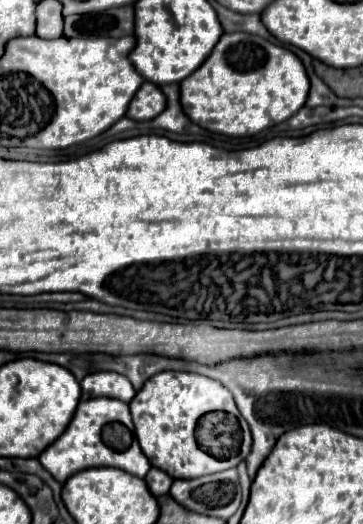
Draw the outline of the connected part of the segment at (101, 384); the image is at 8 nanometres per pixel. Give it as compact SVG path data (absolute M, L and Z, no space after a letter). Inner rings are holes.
M92 372L80 384L82 384L82 400L108 396L118 398L122 402L130 402L136 394L130 380L116 372Z

